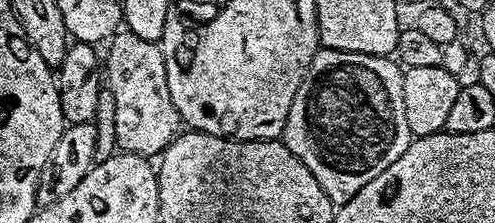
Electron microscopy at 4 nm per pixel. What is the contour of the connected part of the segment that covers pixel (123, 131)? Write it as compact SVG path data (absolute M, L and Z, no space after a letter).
M108 48L106 80L117 104L116 141L121 151L148 154L151 148L163 149L167 141L181 133L182 121L168 91L167 66L162 51L158 58L150 58L150 66L146 66L146 62L138 66L138 62L122 62L122 58L114 58L113 50Z

